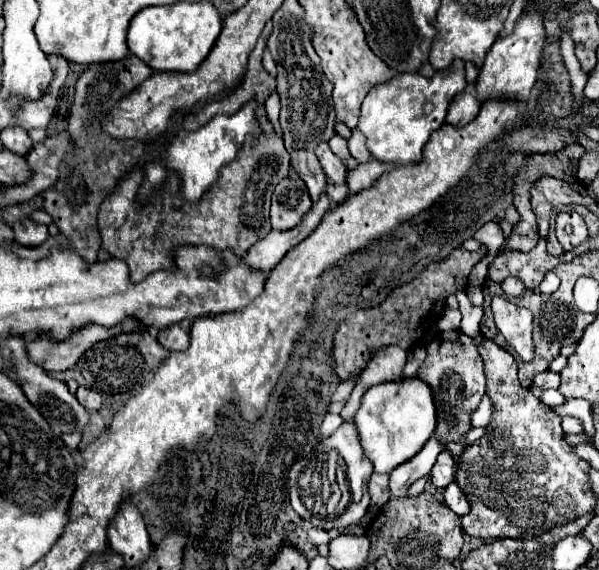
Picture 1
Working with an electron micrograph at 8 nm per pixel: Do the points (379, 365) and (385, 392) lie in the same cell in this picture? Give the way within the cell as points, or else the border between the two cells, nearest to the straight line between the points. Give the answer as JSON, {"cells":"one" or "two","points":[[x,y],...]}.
{"cells":"two","points":[[353,420],[359,410],[362,396],[373,385],[398,381],[403,379],[404,376]]}

